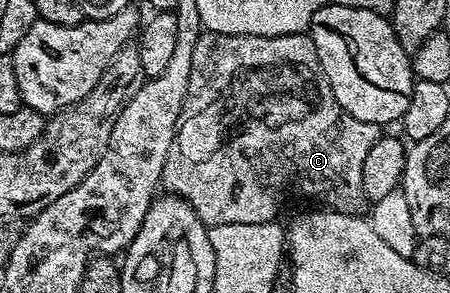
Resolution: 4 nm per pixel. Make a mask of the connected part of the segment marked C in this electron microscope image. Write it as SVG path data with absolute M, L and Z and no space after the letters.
M204 31L194 46L194 56L190 63L190 83L186 91L180 121L176 125L176 137L164 164L162 185L171 196L180 197L198 215L198 219L211 227L220 224L266 224L275 222L280 216L280 208L288 197L305 197L308 201L321 201L333 213L360 215L365 212L366 198L362 191L362 163L370 152L370 147L382 135L381 126L354 119L334 99L334 91L320 66L318 51L307 32L278 35L277 37L239 37Z

